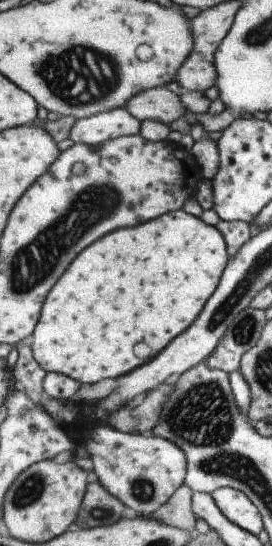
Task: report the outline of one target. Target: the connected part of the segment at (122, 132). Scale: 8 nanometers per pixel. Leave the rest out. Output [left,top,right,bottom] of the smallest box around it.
[70,108,139,147]

